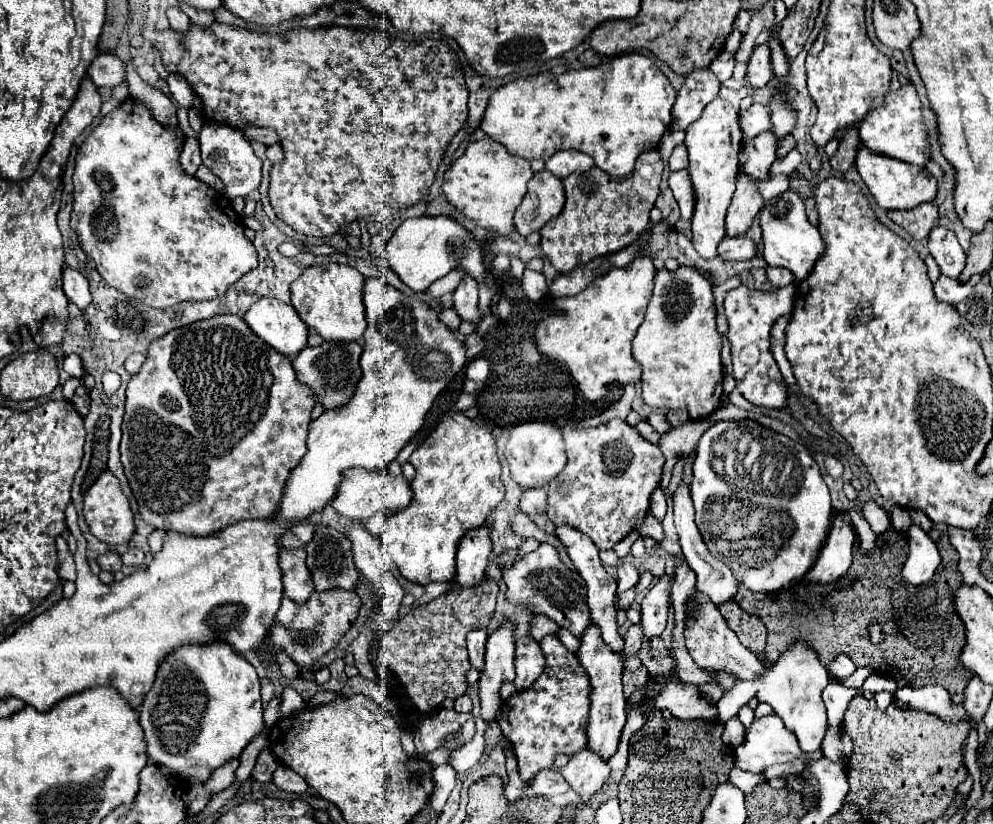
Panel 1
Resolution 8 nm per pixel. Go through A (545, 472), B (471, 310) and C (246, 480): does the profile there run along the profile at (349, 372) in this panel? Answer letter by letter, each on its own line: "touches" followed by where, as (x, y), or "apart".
A: apart
B: apart
C: touches (303, 383)

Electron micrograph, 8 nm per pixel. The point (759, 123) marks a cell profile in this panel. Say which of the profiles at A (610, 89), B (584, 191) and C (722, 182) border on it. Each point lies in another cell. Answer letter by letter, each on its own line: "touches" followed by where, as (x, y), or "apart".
A: apart
B: apart
C: touches (739, 125)

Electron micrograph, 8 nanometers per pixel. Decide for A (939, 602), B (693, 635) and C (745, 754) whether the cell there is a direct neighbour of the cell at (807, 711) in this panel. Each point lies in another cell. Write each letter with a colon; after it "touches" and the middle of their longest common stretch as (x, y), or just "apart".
A: touches (805, 642)
B: touches (755, 677)
C: touches (790, 731)

